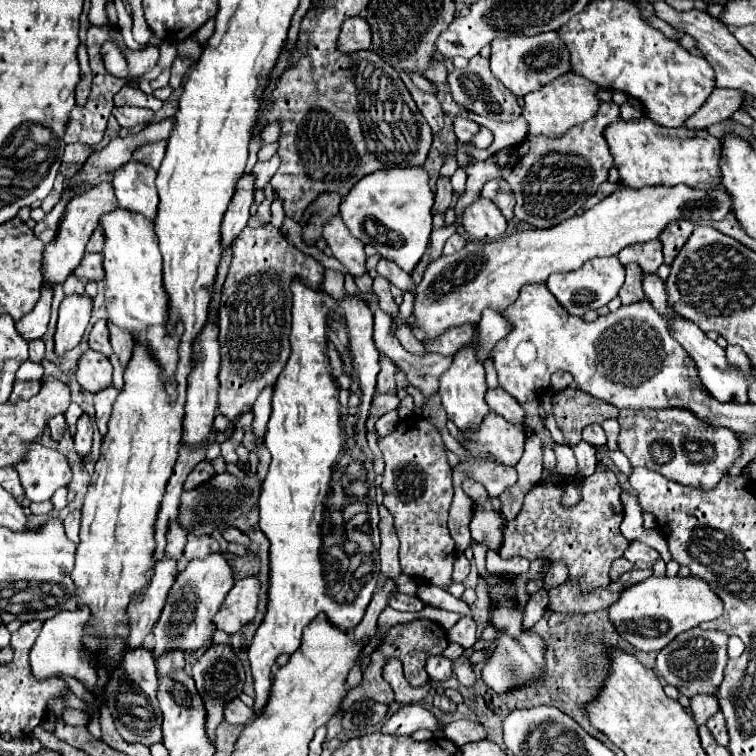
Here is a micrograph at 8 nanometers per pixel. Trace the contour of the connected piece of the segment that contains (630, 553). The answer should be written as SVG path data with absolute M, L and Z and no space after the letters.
M631 542L631 544L629 544L629 548L625 550L623 558L627 558L627 560L629 560L629 562L633 562L633 564L635 564L635 562L639 562L639 560L653 564L653 562L657 562L659 552L657 552L657 550L653 550L653 548L649 548L649 546L647 546L647 544L643 544L643 542Z

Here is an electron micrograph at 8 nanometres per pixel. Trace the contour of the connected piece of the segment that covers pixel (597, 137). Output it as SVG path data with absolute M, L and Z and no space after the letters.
M601 102L599 110L591 120L569 128L569 132L565 132L561 138L527 134L527 138L519 146L513 146L509 150L509 158L503 164L503 168L497 160L497 154L491 154L483 162L471 158L465 168L465 192L461 194L455 212L461 212L469 202L473 202L481 194L485 182L493 178L503 178L513 188L517 200L513 210L517 220L527 222L535 228L553 228L561 224L563 220L575 216L581 204L599 190L599 184L607 180L609 168L613 166L613 156L603 138L603 130L617 120L619 106L615 102Z

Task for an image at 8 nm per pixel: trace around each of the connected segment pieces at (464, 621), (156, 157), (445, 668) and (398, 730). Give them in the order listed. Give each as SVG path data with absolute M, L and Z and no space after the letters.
M461 618L451 630L447 630L449 634L449 640L451 642L457 642L459 646L463 646L465 650L473 648L473 644L477 642L477 636L475 636L475 622L471 618Z
M165 140L161 142L147 142L147 144L141 144L139 148L135 148L135 152L133 152L133 160L137 160L137 162L143 162L143 164L149 164L149 166L153 166L155 170L159 168L159 164L161 164L161 160L163 160L163 156L165 156Z
M431 656L427 660L427 674L431 680L447 680L453 674L453 662L443 656Z
M407 704L401 706L391 718L385 720L383 732L385 734L413 734L415 730L431 730L433 734L439 732L437 718L431 710L423 708L421 704Z

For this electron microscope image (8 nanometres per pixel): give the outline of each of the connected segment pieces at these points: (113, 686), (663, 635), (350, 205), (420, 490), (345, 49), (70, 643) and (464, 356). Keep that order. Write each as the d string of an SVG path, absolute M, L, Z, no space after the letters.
M145 648L127 650L125 660L121 662L121 670L115 668L111 674L111 680L105 688L107 706L113 714L117 732L123 736L125 742L139 742L143 746L151 746L163 740L161 736L161 710L155 698L157 690L157 670L155 670L155 658Z
M651 576L643 582L625 588L619 598L607 608L607 612L619 636L633 644L633 648L641 652L659 652L677 634L695 628L701 622L715 620L721 614L721 602L717 600L717 596L713 596L713 590L701 578Z
M423 168L381 170L361 178L349 190L349 196L341 200L339 216L357 240L375 246L379 256L389 258L401 270L411 274L429 246L431 206L433 192Z
M401 420L391 434L379 438L379 448L385 460L381 482L381 490L385 494L383 504L395 518L401 568L411 578L445 588L451 584L455 542L447 530L453 484L441 432L433 426L405 428L405 420Z
M347 18L343 22L341 34L337 38L337 50L343 54L351 54L351 52L359 52L359 50L367 50L371 44L371 32L369 32L369 24L359 18Z
M59 612L57 616L45 620L43 630L31 650L31 672L39 678L53 678L59 674L71 676L79 680L81 684L93 688L97 682L97 662L81 658L81 632L77 628L83 628L83 622L89 618L87 612Z
M463 346L461 350L457 350L457 354L453 354L453 362L449 370L445 370L439 378L439 396L441 396L443 408L447 410L449 420L453 420L459 430L465 430L465 428L473 430L489 412L485 404L485 388L487 384L485 384L483 362L477 360L473 346Z

